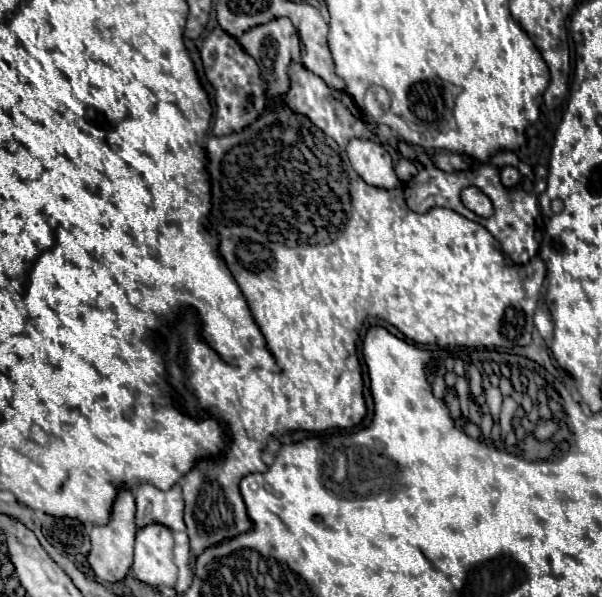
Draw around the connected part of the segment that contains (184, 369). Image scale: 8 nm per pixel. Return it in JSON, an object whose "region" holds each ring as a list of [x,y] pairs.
{"region":[[[279,18],[279,20],[273,20],[269,24],[255,26],[247,34],[241,36],[239,44],[243,46],[243,50],[249,56],[255,58],[257,66],[261,68],[261,78],[267,82],[267,90],[265,90],[267,108],[253,124],[249,124],[241,132],[235,132],[235,134],[229,134],[229,136],[209,136],[207,138],[205,148],[207,148],[207,156],[209,156],[209,176],[211,176],[211,188],[213,188],[211,228],[219,234],[219,238],[221,238],[219,252],[221,252],[223,260],[227,262],[227,268],[231,270],[233,278],[239,282],[239,288],[249,302],[253,318],[259,324],[271,354],[275,356],[279,366],[283,366],[283,372],[279,372],[279,374],[265,372],[265,370],[239,372],[235,366],[225,364],[205,342],[201,342],[199,326],[195,322],[195,312],[193,310],[183,312],[183,316],[175,322],[175,326],[167,334],[167,356],[165,356],[167,376],[169,376],[169,382],[171,382],[173,390],[181,398],[181,404],[179,404],[181,410],[189,416],[207,416],[207,414],[211,414],[215,418],[219,416],[229,426],[229,430],[233,434],[233,444],[223,454],[223,458],[219,458],[219,460],[201,460],[201,462],[197,462],[197,466],[187,476],[183,476],[179,480],[179,486],[183,490],[183,500],[185,500],[185,526],[187,526],[187,534],[189,534],[191,566],[195,566],[195,558],[205,548],[219,546],[221,542],[237,538],[237,536],[241,536],[241,534],[245,534],[253,528],[253,522],[247,514],[243,496],[239,492],[239,482],[241,482],[243,476],[247,476],[251,472],[265,472],[267,470],[267,466],[261,460],[261,454],[263,454],[263,450],[265,450],[265,446],[271,438],[277,438],[279,434],[289,434],[289,432],[295,432],[295,430],[325,432],[329,428],[355,428],[357,424],[361,424],[365,420],[367,402],[365,402],[365,396],[363,396],[363,372],[361,372],[361,364],[359,364],[359,358],[357,358],[357,334],[361,332],[365,318],[375,316],[379,320],[385,320],[417,344],[463,346],[463,348],[527,346],[531,342],[531,332],[533,332],[533,314],[537,309],[539,293],[546,278],[546,266],[539,256],[534,257],[527,264],[515,264],[501,250],[499,242],[477,222],[471,222],[471,220],[455,214],[449,208],[435,208],[435,210],[429,210],[427,214],[415,214],[413,210],[407,208],[401,190],[385,192],[385,190],[367,186],[361,180],[359,174],[351,168],[345,150],[333,138],[323,134],[323,130],[319,130],[307,116],[295,112],[285,100],[285,96],[289,92],[289,66],[291,66],[291,62],[301,62],[301,42],[299,42],[299,34],[293,28],[291,20]]]}

